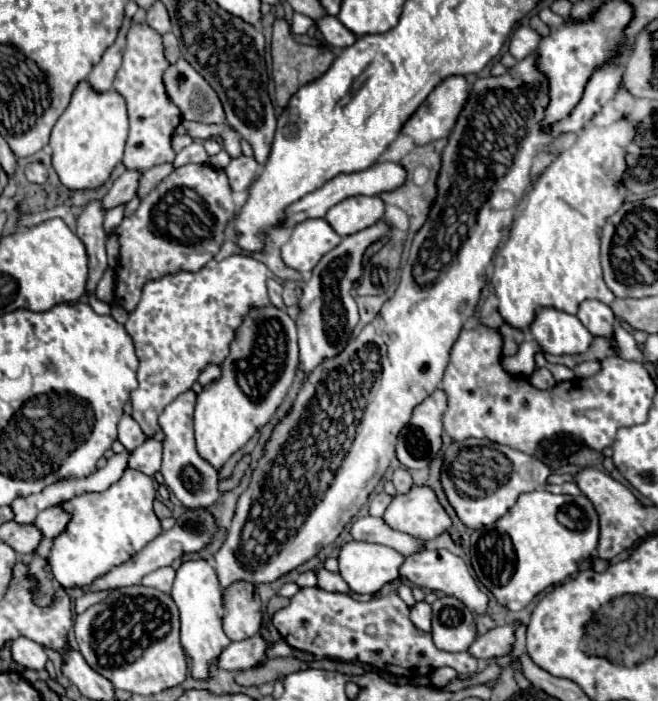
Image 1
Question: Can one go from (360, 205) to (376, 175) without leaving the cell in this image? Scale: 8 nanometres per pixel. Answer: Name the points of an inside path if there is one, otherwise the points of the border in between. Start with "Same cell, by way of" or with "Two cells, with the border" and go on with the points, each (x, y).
Two cells, with the border (324, 219), (327, 212), (335, 204), (339, 204), (339, 202), (343, 202), (347, 198), (360, 195), (380, 197)

